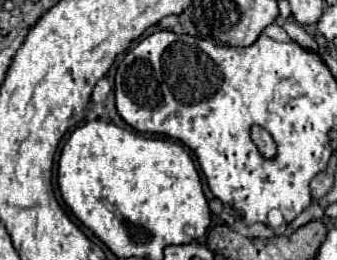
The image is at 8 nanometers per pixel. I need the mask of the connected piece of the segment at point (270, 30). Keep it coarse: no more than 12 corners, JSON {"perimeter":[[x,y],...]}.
{"perimeter":[[277,23],[265,27],[267,37],[275,41],[289,41],[285,29]]}

